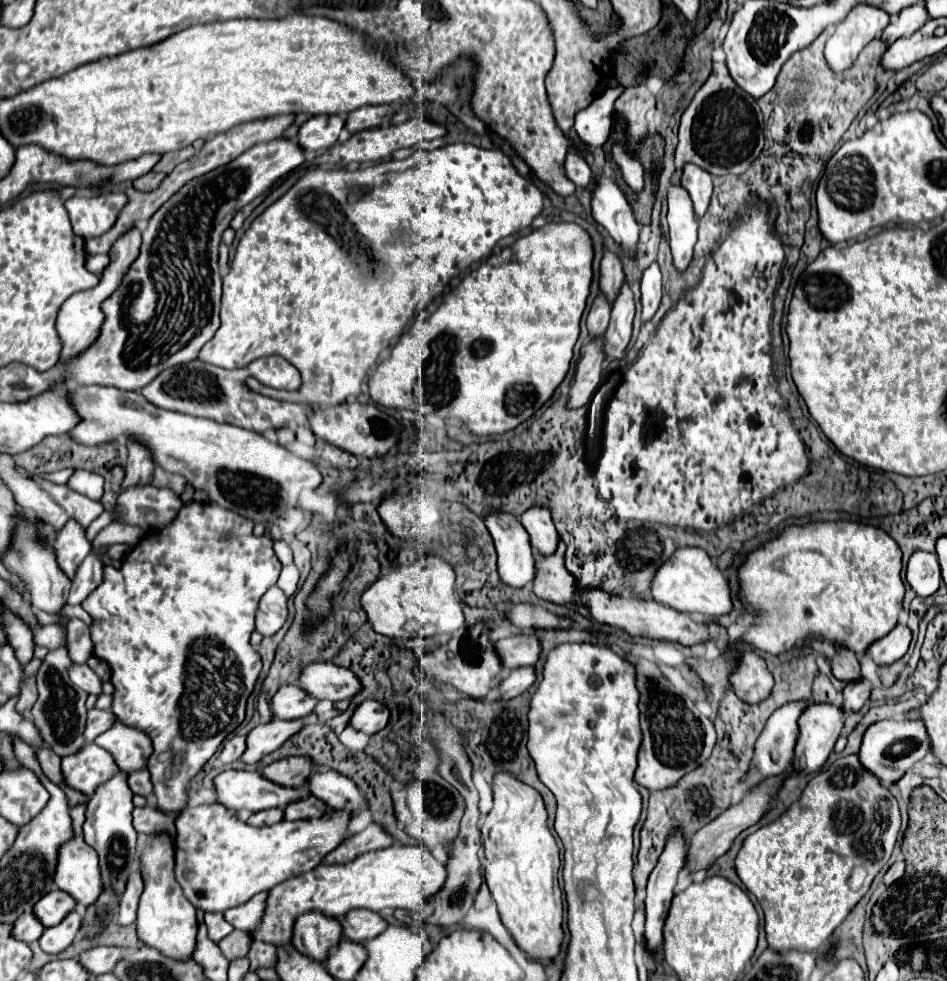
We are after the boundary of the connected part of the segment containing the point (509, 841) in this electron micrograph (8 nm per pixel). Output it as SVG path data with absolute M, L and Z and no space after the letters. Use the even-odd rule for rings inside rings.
M513 773L493 775L493 809L487 813L481 835L485 847L485 881L497 903L503 925L515 943L533 959L553 959L563 939L557 871L561 865L559 847L547 827L543 797L531 785L517 781Z

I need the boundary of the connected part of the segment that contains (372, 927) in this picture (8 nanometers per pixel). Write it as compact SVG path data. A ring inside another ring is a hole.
M355 909L351 911L343 921L343 935L349 941L357 941L357 943L365 943L371 941L371 937L377 937L379 933L383 933L387 929L387 921L373 911L367 909Z

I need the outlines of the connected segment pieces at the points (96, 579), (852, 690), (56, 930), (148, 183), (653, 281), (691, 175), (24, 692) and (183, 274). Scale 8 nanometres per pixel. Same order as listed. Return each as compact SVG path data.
M95 547L77 567L77 573L73 577L73 587L71 587L71 593L67 599L69 605L81 605L85 601L85 597L103 581L103 563L99 559L101 551L103 549Z
M861 679L861 681L855 681L855 683L847 683L845 689L843 689L843 703L841 703L841 709L845 709L845 713L857 713L865 701L869 699L869 693L871 693L871 685L867 679Z
M73 911L59 925L45 929L45 933L39 939L41 949L49 955L57 955L63 949L67 949L73 943L77 931L79 931L79 923L81 923L81 915Z
M149 171L147 175L135 179L135 181L133 181L133 187L135 187L137 191L153 191L153 189L157 189L157 185L161 185L161 181L163 181L165 177L167 177L165 173Z
M651 263L641 277L641 319L651 321L661 303L661 273L659 265Z
M689 163L683 169L681 185L683 185L683 189L689 193L689 197L693 201L695 217L701 219L701 215L707 213L711 193L713 193L713 177L711 177L711 173L707 173L705 169Z
M31 675L31 677L25 679L25 687L21 689L21 693L19 693L19 701L17 701L17 705L15 705L15 711L17 711L19 715L25 715L25 713L35 705L35 701L37 701L35 679L37 679L35 675Z
M339 115L311 117L299 127L299 145L283 137L257 143L235 161L189 181L159 207L143 231L141 255L131 265L123 285L103 303L105 323L99 339L67 363L67 381L75 385L111 385L139 391L163 369L193 361L219 329L223 281L217 259L223 231L241 207L301 167L305 163L303 151L329 149L337 143L341 129L343 121Z

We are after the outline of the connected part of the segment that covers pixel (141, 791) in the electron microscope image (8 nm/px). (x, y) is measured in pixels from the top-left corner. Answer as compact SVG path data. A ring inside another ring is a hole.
M147 769L137 771L137 773L129 773L129 775L127 775L127 781L129 781L129 789L131 789L133 793L137 793L137 795L147 797L147 795L153 791Z

